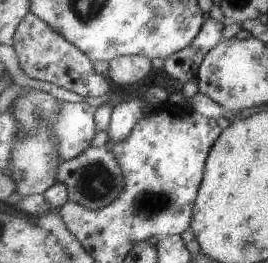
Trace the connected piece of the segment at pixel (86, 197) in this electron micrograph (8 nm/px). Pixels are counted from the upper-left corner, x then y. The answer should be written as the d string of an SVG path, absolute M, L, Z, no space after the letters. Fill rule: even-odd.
M108 146L90 147L86 152L61 164L58 181L65 182L70 189L70 198L85 207L98 210L112 204L126 188L126 175L117 154Z

